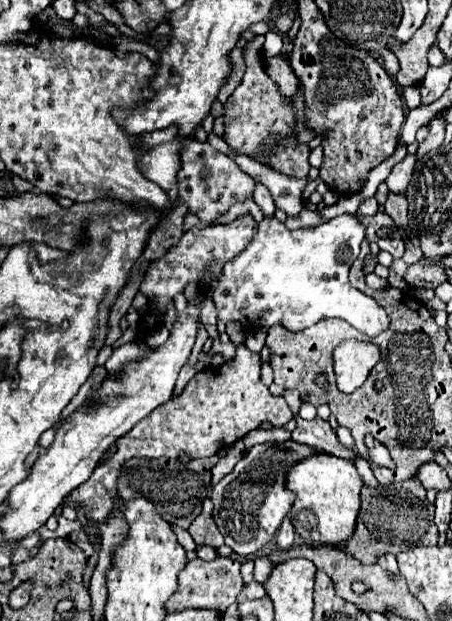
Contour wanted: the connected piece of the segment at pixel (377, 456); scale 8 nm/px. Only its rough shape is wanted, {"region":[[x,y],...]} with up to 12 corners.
{"region":[[371,434],[365,436],[369,462],[387,466],[389,450]]}

